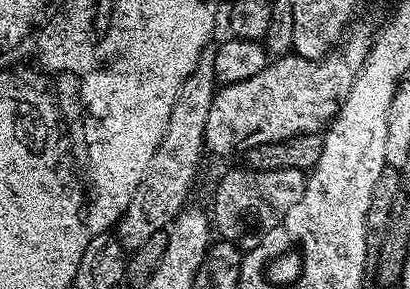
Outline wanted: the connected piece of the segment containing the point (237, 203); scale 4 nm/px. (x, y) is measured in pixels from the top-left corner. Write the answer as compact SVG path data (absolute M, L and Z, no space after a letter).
M231 169L220 179L215 189L214 232L222 240L234 241L240 247L254 246L255 237L263 237L282 226L285 215L293 211L295 204L301 203L306 186L307 177L301 169Z

